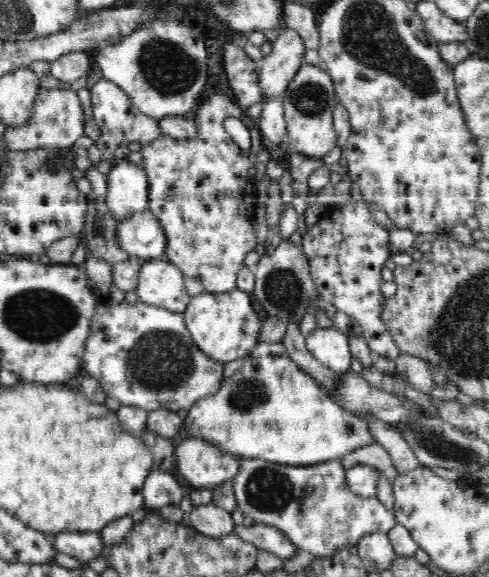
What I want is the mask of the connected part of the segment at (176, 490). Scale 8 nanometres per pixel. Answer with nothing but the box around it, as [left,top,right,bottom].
[142,470,187,507]

